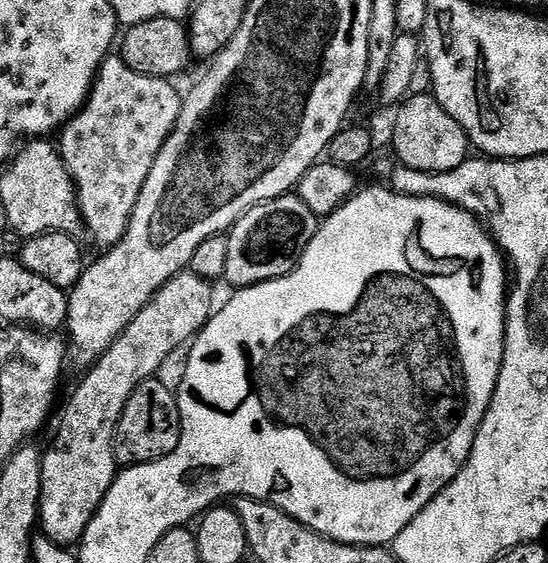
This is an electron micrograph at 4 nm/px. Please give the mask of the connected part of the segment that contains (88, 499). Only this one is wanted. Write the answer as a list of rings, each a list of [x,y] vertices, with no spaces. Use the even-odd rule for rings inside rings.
[[[191,271],[171,277],[152,296],[150,303],[142,307],[140,314],[122,331],[122,335],[116,337],[116,342],[105,353],[100,354],[93,364],[96,366],[81,379],[80,386],[73,391],[72,398],[69,399],[68,406],[64,409],[64,418],[60,421],[56,442],[53,443],[52,450],[49,453],[45,452],[42,457],[38,525],[43,536],[65,547],[75,546],[83,538],[86,527],[90,527],[110,487],[116,482],[118,466],[114,443],[116,442],[116,428],[122,419],[124,405],[141,383],[151,381],[159,374],[156,372],[167,363],[168,356],[175,349],[182,348],[183,350],[211,319],[214,304],[212,305],[212,289],[208,285],[211,284],[205,278]]]

